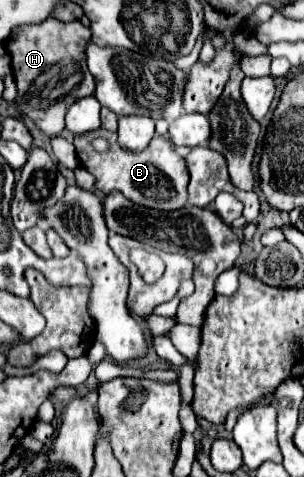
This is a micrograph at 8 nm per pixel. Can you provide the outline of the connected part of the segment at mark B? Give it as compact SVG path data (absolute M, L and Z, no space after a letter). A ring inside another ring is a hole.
M99 128L95 132L75 136L73 144L77 148L81 166L87 168L97 178L97 190L101 190L103 194L109 194L109 190L119 190L131 202L147 208L159 208L159 210L175 210L187 204L189 172L185 160L171 150L171 142L167 138L155 136L143 152L129 152L117 144L115 132L107 132ZM95 138L105 138L109 142L109 150L95 152L95 148L91 146Z

